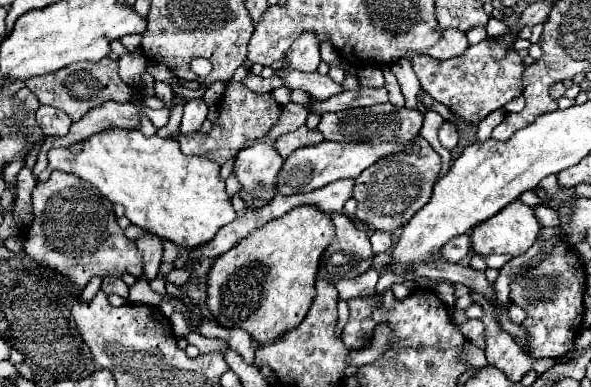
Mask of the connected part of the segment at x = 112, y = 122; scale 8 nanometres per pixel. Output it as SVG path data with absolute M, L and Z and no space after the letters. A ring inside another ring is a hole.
M107 102L107 104L101 104L99 108L93 108L91 112L87 112L79 122L75 122L71 126L71 132L63 138L45 138L39 154L37 154L37 164L33 168L33 174L39 176L41 170L47 168L47 152L51 148L61 148L61 146L67 146L67 144L75 144L79 140L85 140L87 136L95 134L95 132L101 132L101 130L107 130L107 128L127 128L127 130L133 130L139 126L139 120L141 120L141 110L137 106L133 106L131 102L125 102L125 104L119 104L119 102Z

